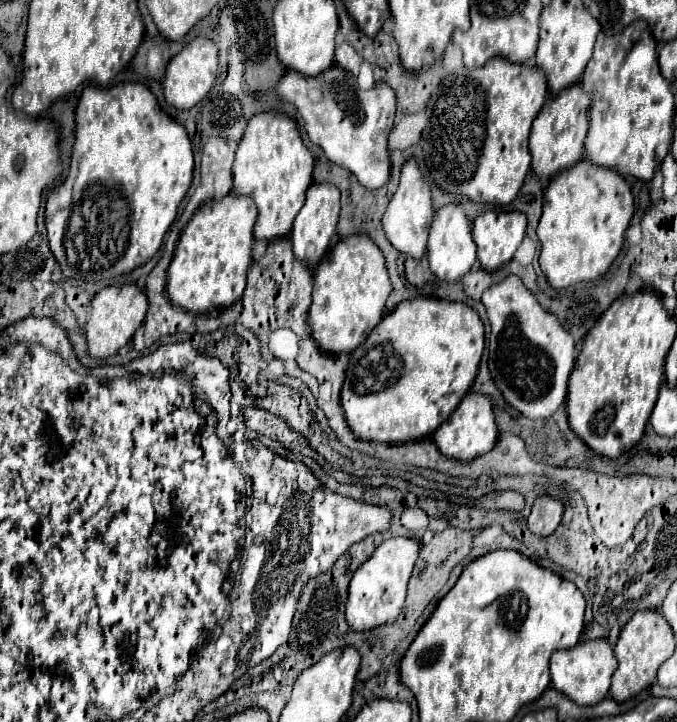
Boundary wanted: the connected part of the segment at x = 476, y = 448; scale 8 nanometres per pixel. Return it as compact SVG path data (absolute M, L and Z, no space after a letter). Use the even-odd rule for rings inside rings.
M469 392L461 400L461 404L455 408L455 412L449 416L449 420L445 420L445 424L441 424L437 428L437 432L433 434L433 440L435 440L437 448L441 448L443 456L449 456L449 458L461 460L461 462L469 462L469 460L489 452L493 448L493 444L497 442L497 436L499 436L499 432L495 426L491 400L483 394Z

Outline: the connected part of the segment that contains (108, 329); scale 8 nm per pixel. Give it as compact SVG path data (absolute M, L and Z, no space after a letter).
M135 284L125 286L107 286L99 294L95 294L91 302L91 316L85 324L87 352L93 358L107 358L117 354L127 342L131 342L135 330L143 324L147 312L147 296Z

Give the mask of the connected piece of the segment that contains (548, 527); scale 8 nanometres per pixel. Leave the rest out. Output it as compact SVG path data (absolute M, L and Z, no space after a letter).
M541 496L535 500L531 514L527 518L527 526L535 536L551 536L563 516L563 504L551 496Z

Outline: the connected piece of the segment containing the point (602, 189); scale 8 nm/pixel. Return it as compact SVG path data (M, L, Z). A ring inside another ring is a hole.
M583 158L559 172L545 190L543 216L537 228L541 240L539 264L551 288L589 282L607 274L623 248L623 234L633 216L633 194L625 178L613 168L597 166Z

